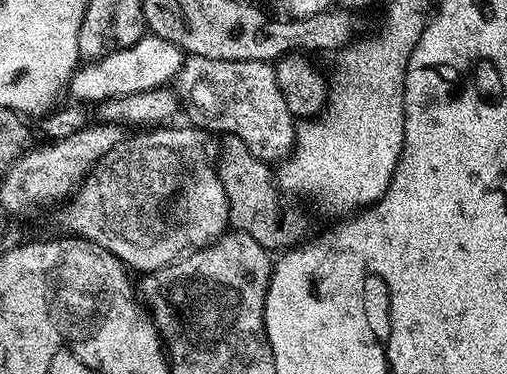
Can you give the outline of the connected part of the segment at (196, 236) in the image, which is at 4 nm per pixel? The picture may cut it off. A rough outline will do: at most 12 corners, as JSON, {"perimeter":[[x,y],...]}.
{"perimeter":[[208,131],[124,137],[70,201],[72,235],[132,271],[228,233]]}

